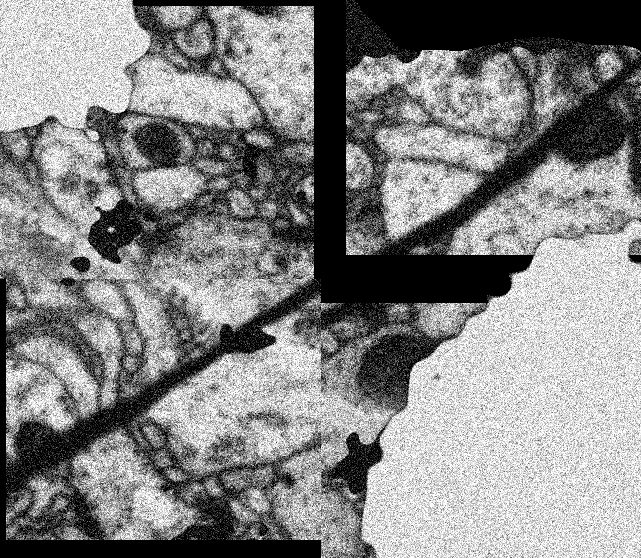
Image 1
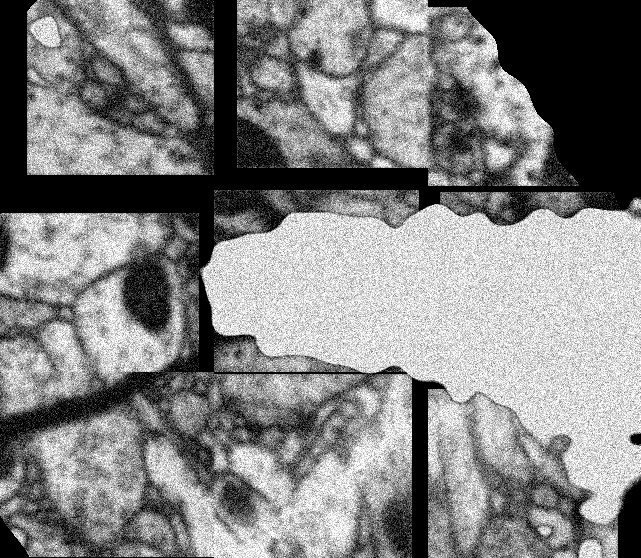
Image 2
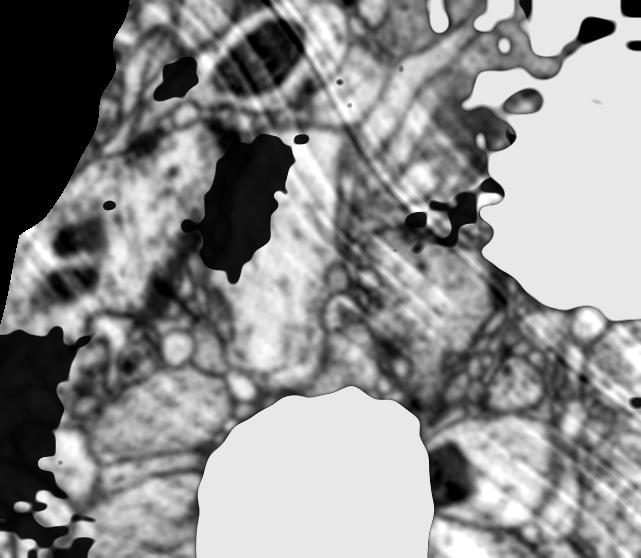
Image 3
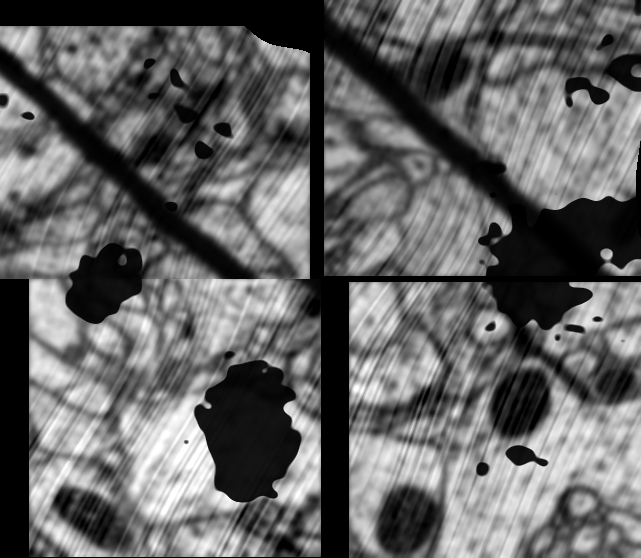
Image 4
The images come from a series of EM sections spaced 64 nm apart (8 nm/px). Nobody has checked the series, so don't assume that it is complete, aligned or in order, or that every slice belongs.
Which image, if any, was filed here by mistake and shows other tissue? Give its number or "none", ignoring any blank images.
none

